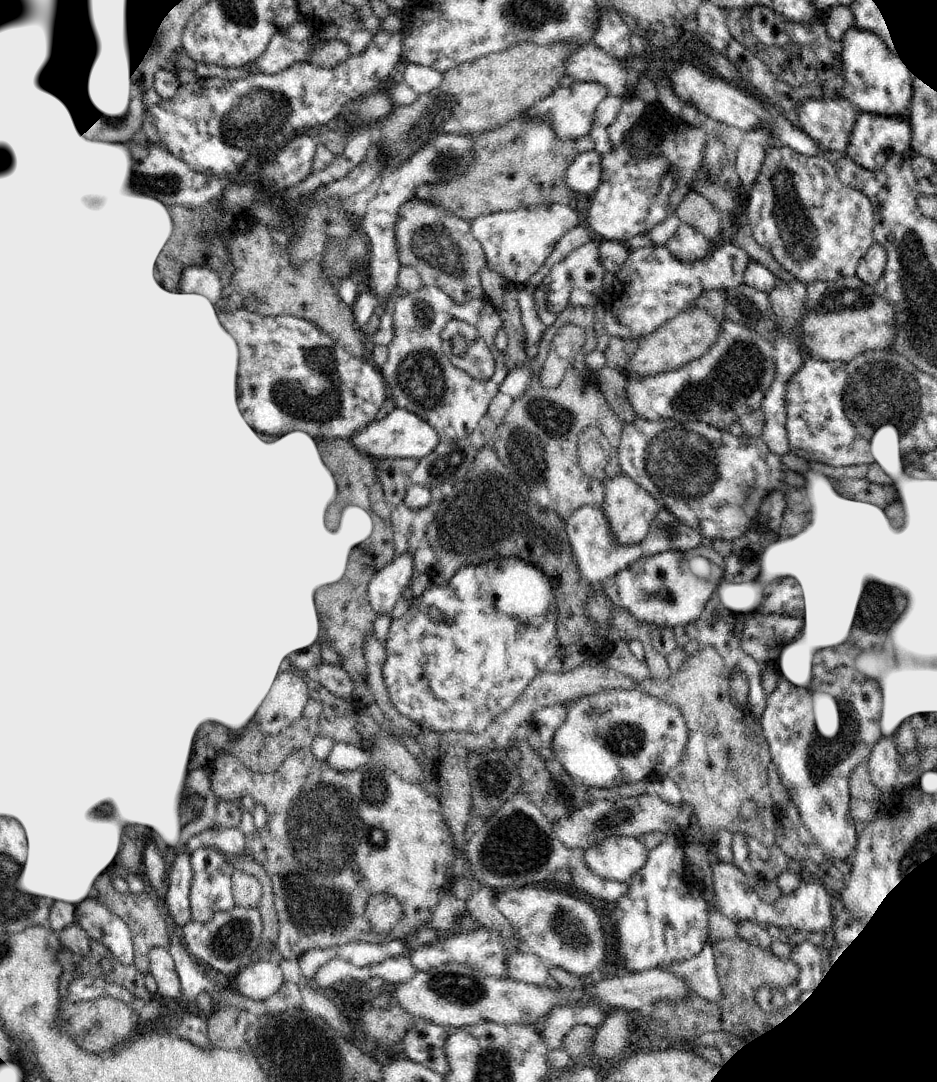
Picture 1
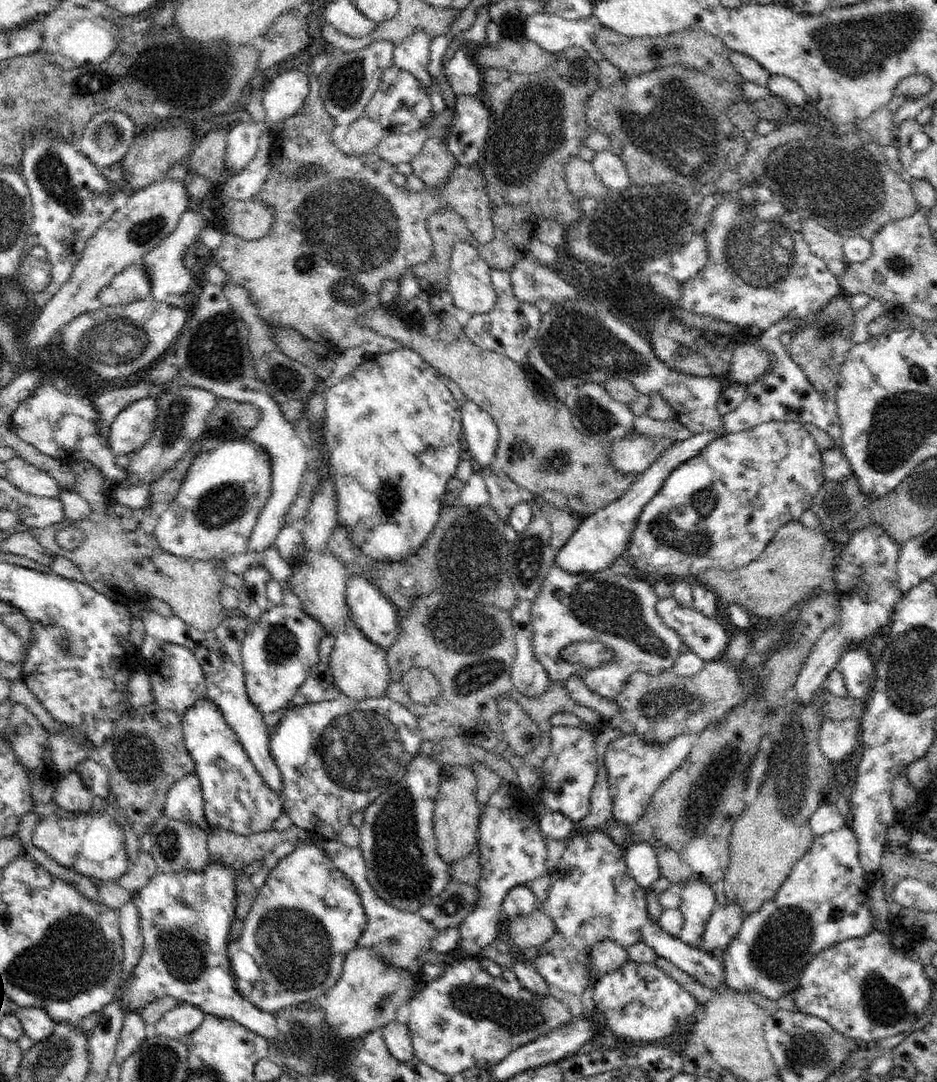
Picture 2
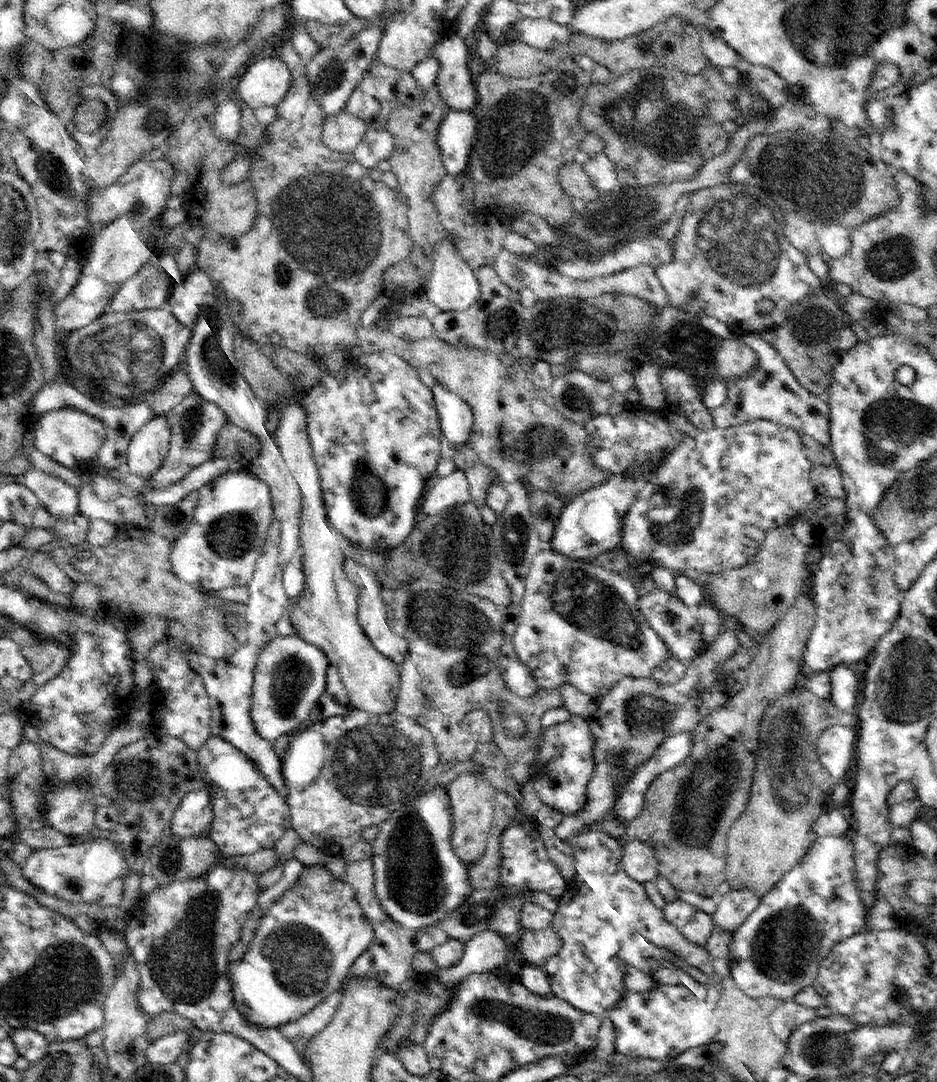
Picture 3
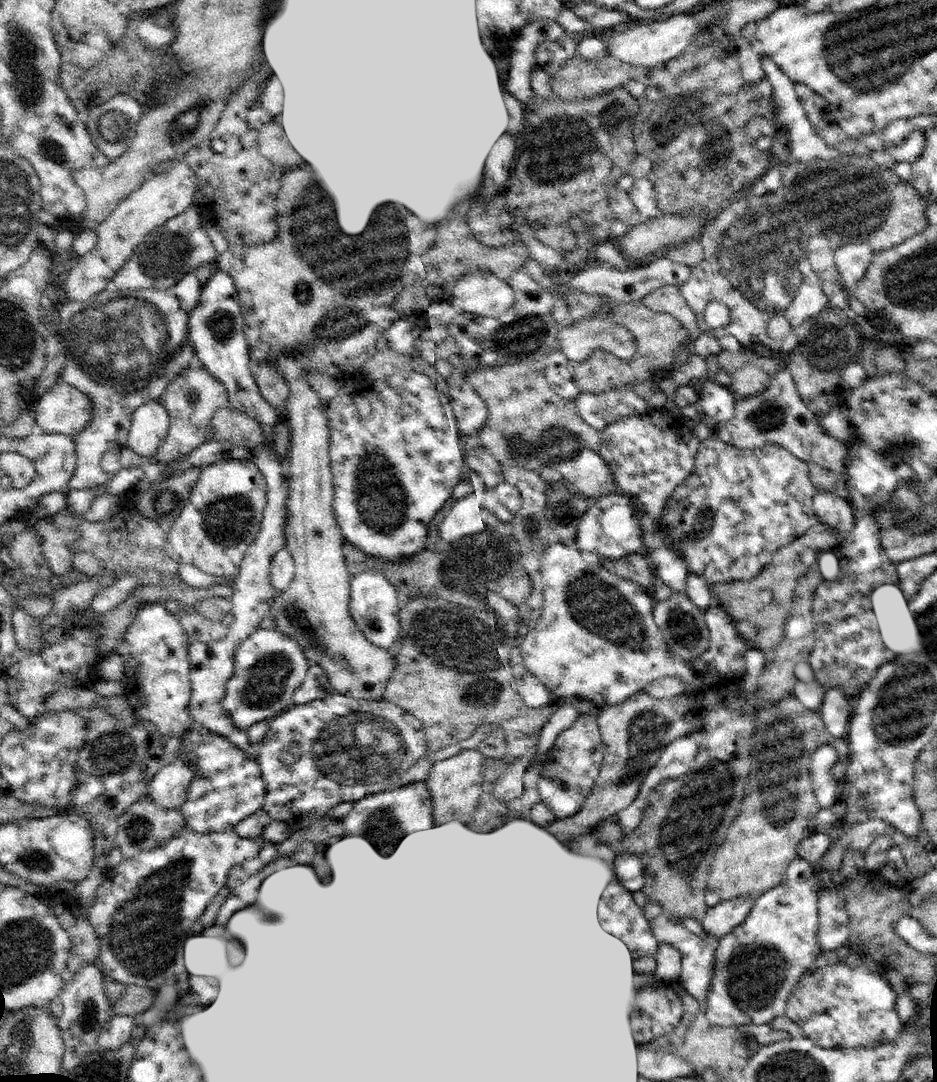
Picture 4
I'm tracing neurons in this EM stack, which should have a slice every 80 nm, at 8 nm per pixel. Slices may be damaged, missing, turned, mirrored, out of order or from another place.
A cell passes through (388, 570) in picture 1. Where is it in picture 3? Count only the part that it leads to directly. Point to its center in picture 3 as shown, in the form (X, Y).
(456, 417)

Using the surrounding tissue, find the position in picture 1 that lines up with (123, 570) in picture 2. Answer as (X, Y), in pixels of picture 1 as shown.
(735, 751)

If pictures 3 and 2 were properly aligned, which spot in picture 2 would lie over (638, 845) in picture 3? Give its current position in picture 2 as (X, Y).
(639, 849)

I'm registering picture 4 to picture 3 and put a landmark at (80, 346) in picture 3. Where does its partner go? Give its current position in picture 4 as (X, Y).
(86, 321)

